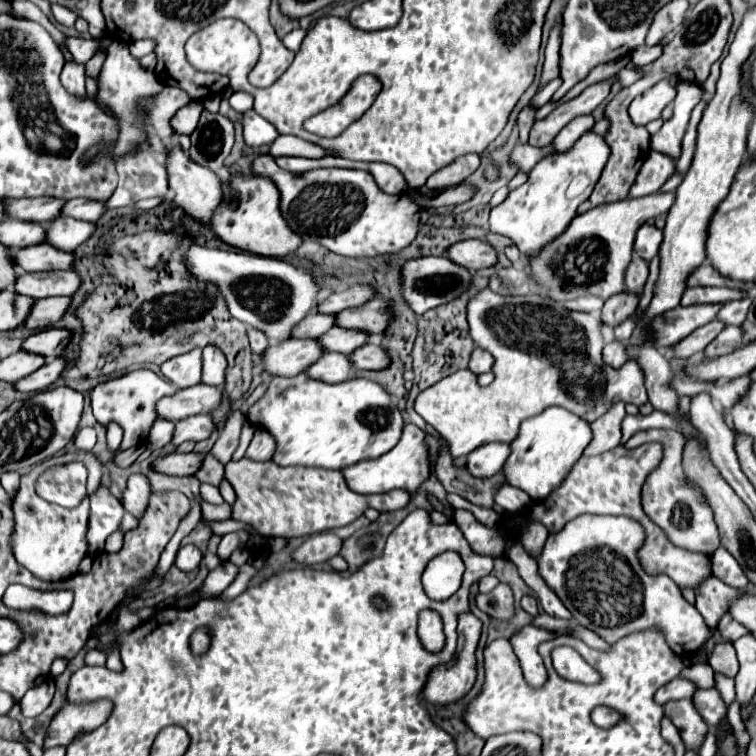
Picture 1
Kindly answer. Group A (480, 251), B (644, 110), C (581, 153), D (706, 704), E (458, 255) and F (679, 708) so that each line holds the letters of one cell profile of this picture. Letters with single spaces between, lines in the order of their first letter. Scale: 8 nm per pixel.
A E
B
C
D
F

